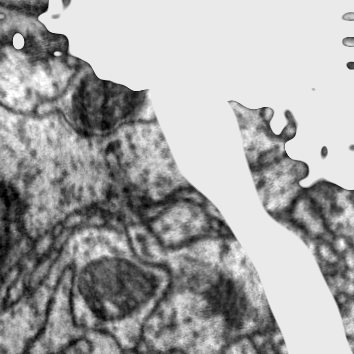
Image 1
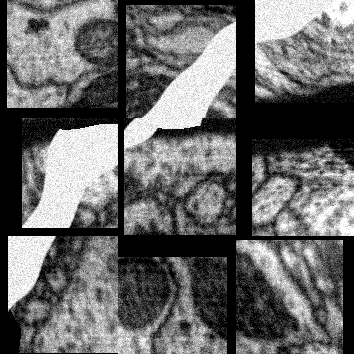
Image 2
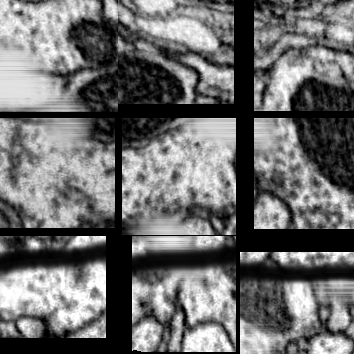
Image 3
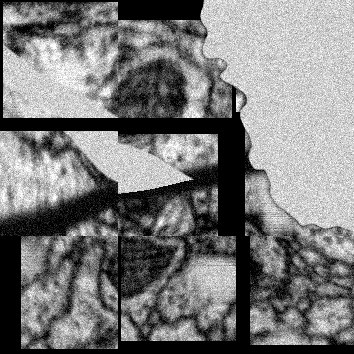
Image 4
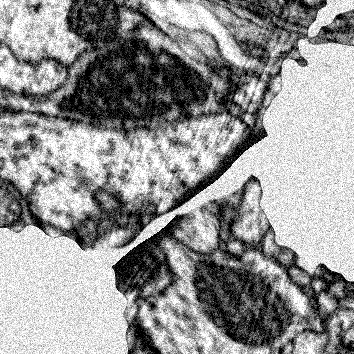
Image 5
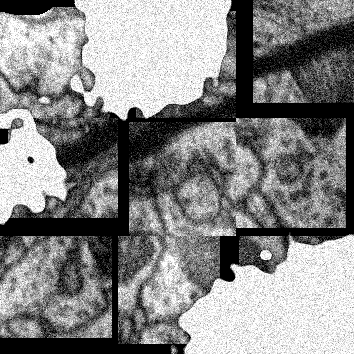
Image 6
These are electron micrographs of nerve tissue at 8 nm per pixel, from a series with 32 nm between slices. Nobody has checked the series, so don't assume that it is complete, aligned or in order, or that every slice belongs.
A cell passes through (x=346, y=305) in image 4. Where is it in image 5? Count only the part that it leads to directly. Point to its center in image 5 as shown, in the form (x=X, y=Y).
(x=307, y=350)

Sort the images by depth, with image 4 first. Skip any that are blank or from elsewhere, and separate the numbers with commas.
4, 1, 6, 3, 2, 5

